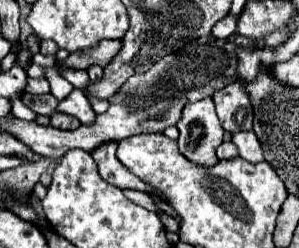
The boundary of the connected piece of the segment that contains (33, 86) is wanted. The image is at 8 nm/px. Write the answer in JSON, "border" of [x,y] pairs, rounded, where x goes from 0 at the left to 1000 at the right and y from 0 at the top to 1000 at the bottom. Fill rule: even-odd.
{"border":[[[94,310],[84,375],[100,375],[110,383],[147,383],[167,375],[167,347],[157,319],[107,319]]]}

